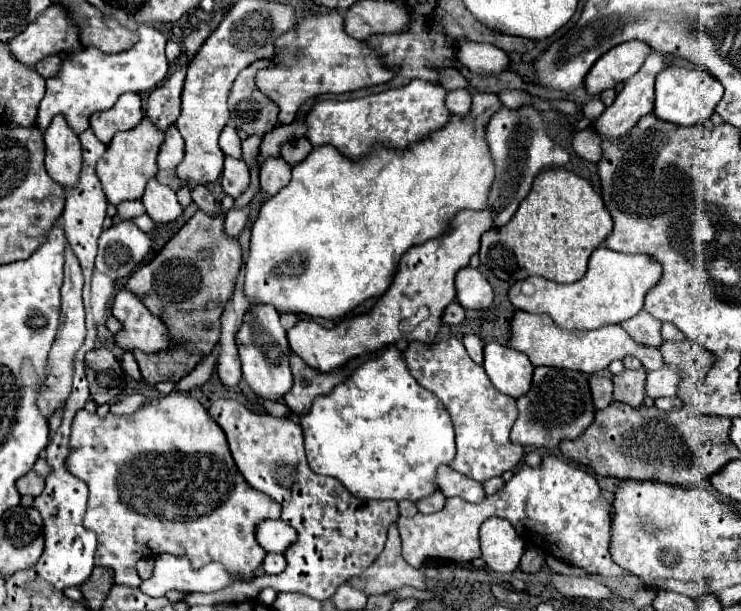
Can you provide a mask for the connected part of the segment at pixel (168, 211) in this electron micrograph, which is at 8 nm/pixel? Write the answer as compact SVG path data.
M155 177L149 179L141 201L143 201L145 209L147 209L147 215L155 223L175 221L181 215L181 211L183 211L181 203L177 201L177 193L171 187L161 185Z

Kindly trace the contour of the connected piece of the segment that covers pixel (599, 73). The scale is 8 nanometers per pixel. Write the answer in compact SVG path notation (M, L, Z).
M639 39L613 47L591 67L589 75L585 77L587 93L599 95L603 89L623 83L625 79L637 73L637 69L643 65L649 53L651 53L651 47Z

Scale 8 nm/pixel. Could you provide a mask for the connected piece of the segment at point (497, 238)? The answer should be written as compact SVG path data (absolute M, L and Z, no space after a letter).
M545 169L535 177L529 195L521 201L513 219L507 225L499 229L491 229L483 235L479 255L481 255L481 263L487 269L491 269L499 279L509 283L527 279L531 275L541 275L557 283L573 283L585 275L589 255L607 239L611 227L613 221L609 211L603 205L601 195L595 193L585 179L565 169Z

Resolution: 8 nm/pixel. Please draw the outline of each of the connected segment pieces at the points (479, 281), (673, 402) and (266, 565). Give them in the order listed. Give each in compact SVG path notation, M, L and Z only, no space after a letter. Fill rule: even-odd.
M465 267L455 277L457 303L463 309L489 309L493 303L493 289L489 281L473 267Z
M661 397L661 399L655 401L655 407L657 407L657 409L663 409L663 411L675 411L675 409L679 409L681 405L683 405L683 403L681 403L679 397Z
M267 553L265 561L263 561L263 569L265 569L267 575L281 573L285 569L285 565L287 565L287 561L285 561L285 557L281 553Z

